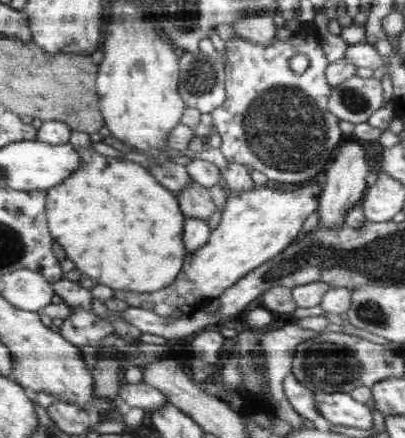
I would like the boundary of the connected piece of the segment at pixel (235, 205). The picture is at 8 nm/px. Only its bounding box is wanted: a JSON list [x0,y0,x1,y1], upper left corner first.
[114,182,323,318]

